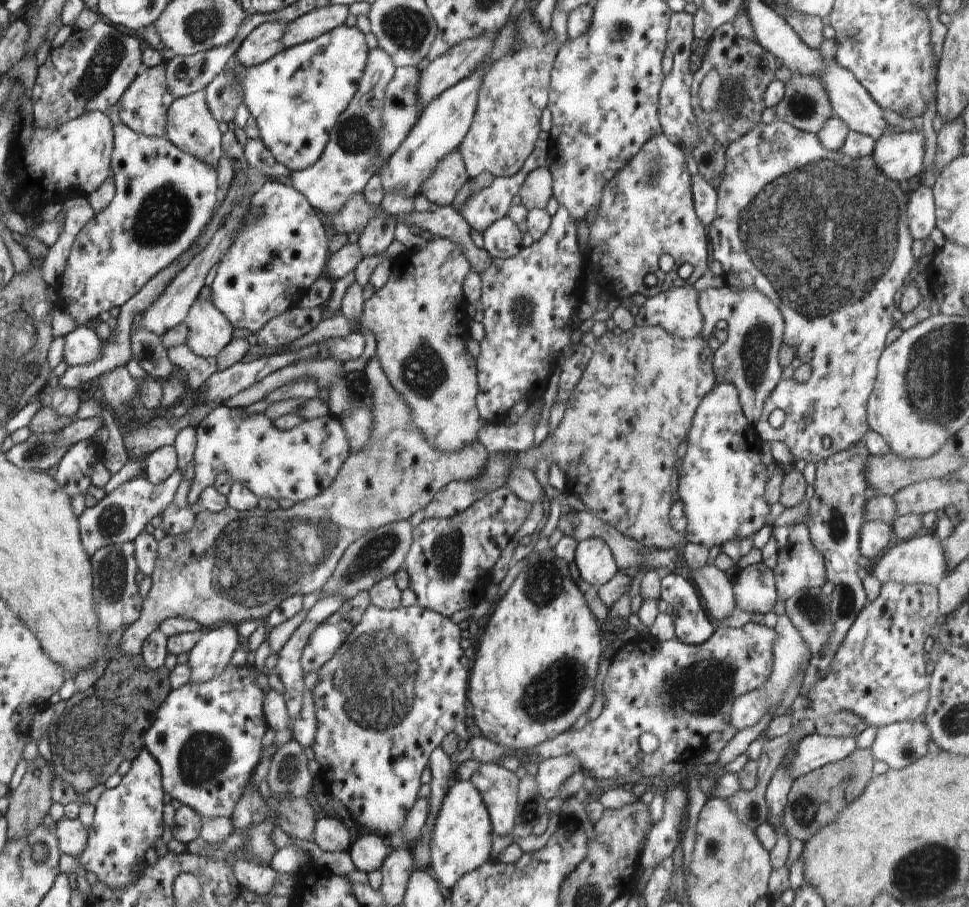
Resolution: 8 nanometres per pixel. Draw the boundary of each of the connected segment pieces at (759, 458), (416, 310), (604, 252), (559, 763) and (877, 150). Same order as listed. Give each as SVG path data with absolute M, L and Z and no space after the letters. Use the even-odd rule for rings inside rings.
M715 384L714 388L698 404L693 422L686 433L686 455L678 460L676 470L676 491L683 504L687 520L685 539L707 549L722 547L730 540L741 540L758 532L768 522L769 504L764 498L766 475L766 454L763 442L743 415L738 391L733 384Z
M434 237L422 250L402 253L402 260L394 262L391 275L384 287L364 301L363 315L358 325L352 325L341 312L338 312L334 316L322 319L308 334L279 347L276 353L298 350L332 337L343 337L354 330L372 331L377 342L375 355L394 390L409 405L416 428L437 451L454 453L462 450L464 446L478 441L478 433L485 424L475 401L479 391L475 358L468 352L467 344L460 337L457 325L466 306L462 282L470 270L471 264L460 247L448 239Z
M664 134L653 136L648 142L630 159L603 188L602 198L597 206L595 219L589 226L589 252L590 256L604 266L601 270L612 270L606 274L612 282L612 290L618 298L624 298L633 294L644 294L653 297L655 294L668 290L672 287L693 285L698 278L710 267L708 259L708 241L705 226L699 221L695 213L694 201L691 189L691 175L688 172L686 160L680 146L668 140ZM662 254L670 254L674 259L673 269L663 273L658 267L658 260ZM682 264L690 264L693 268L691 276L681 279L678 276L678 268ZM647 274L655 274L657 278L654 287L648 287L644 283Z
M560 755L540 761L535 774L538 794L550 800L558 795L560 786L578 769L578 760L573 756Z
M923 132L888 133L875 140L871 157L875 165L890 179L902 185L923 172Z

